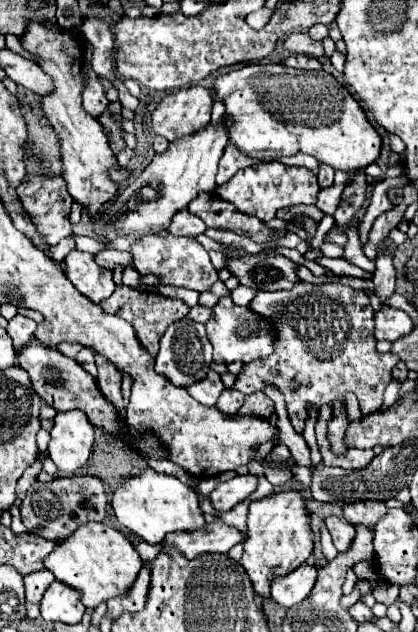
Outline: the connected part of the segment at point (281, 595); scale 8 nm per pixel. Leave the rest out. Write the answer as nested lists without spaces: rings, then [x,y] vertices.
[[[304,563],[298,569],[294,569],[290,575],[274,577],[272,579],[272,599],[284,609],[298,605],[310,595],[316,583],[316,575],[318,575],[316,567]]]

